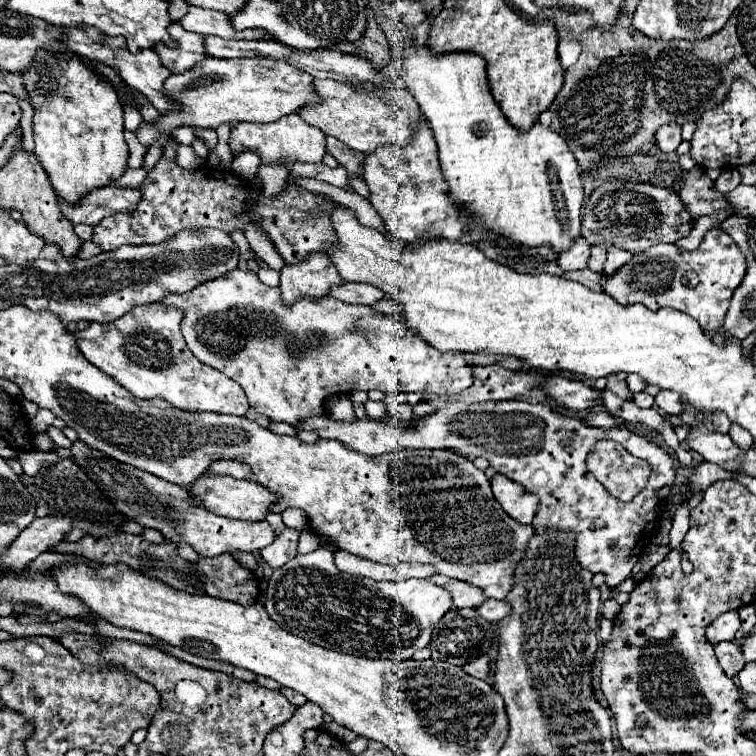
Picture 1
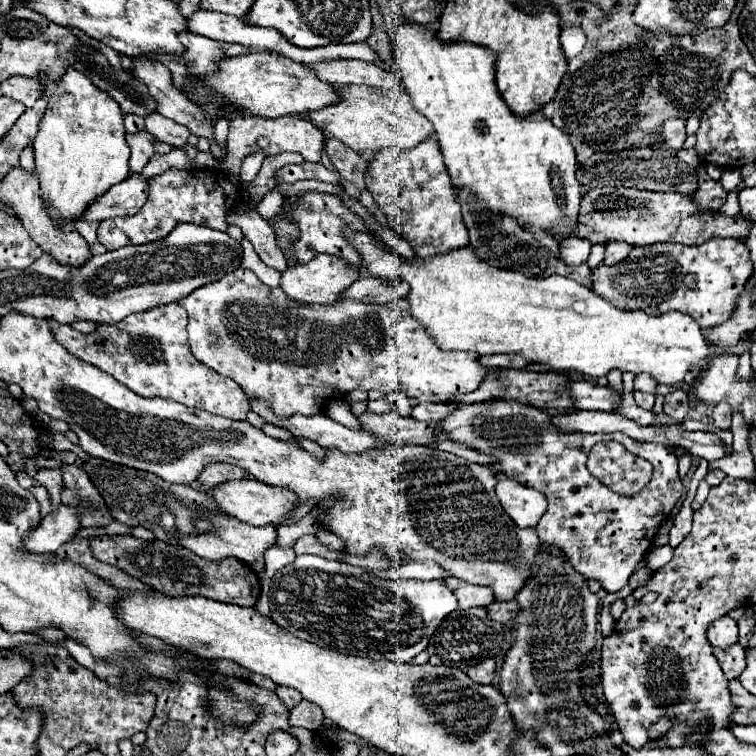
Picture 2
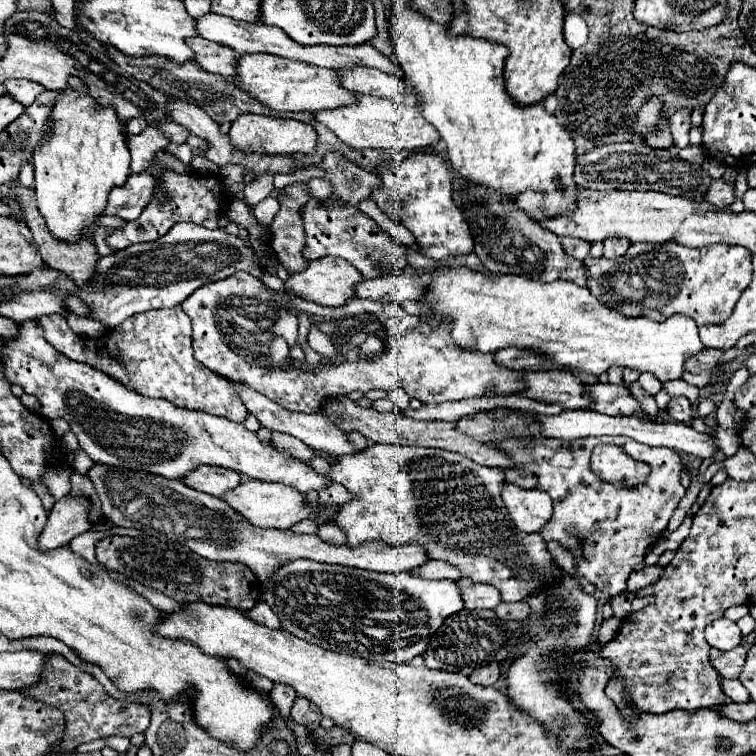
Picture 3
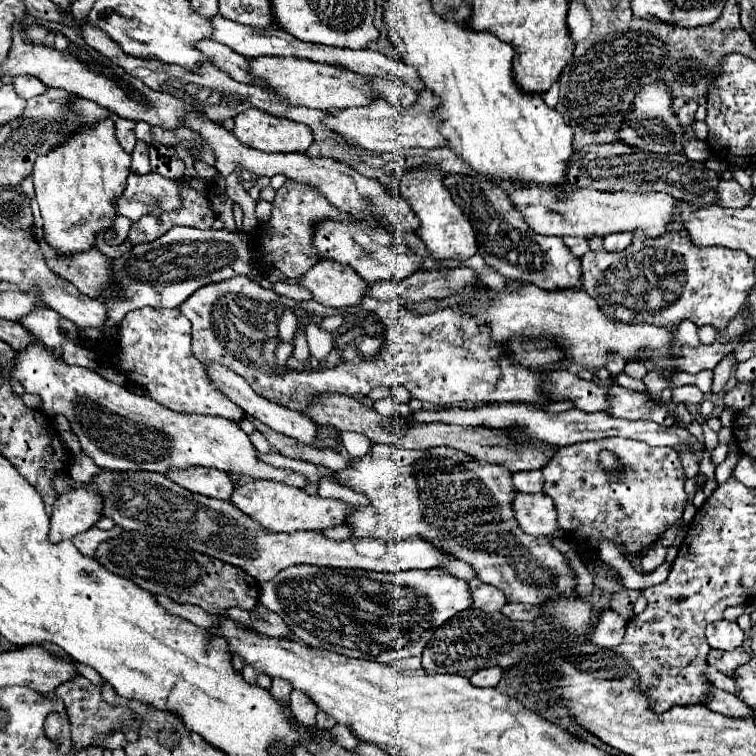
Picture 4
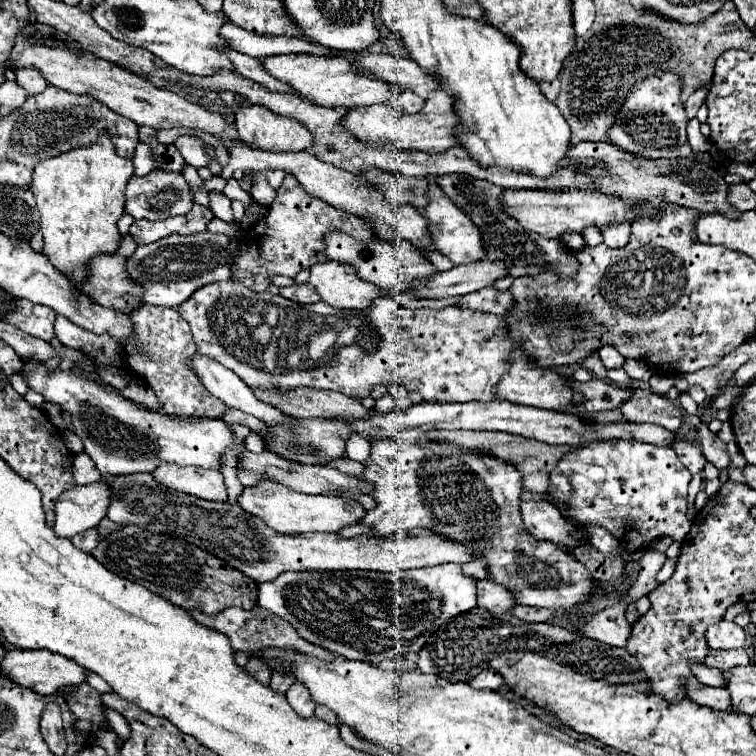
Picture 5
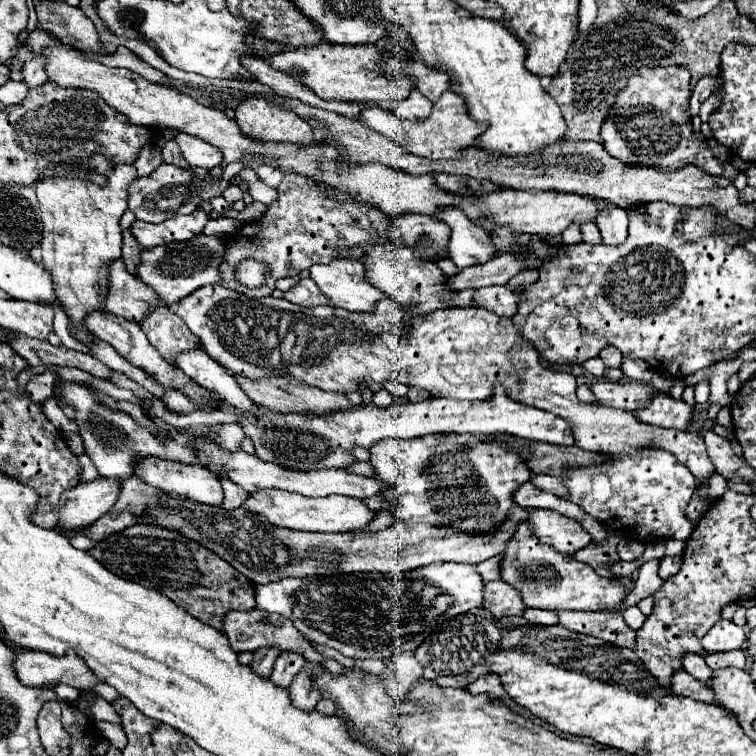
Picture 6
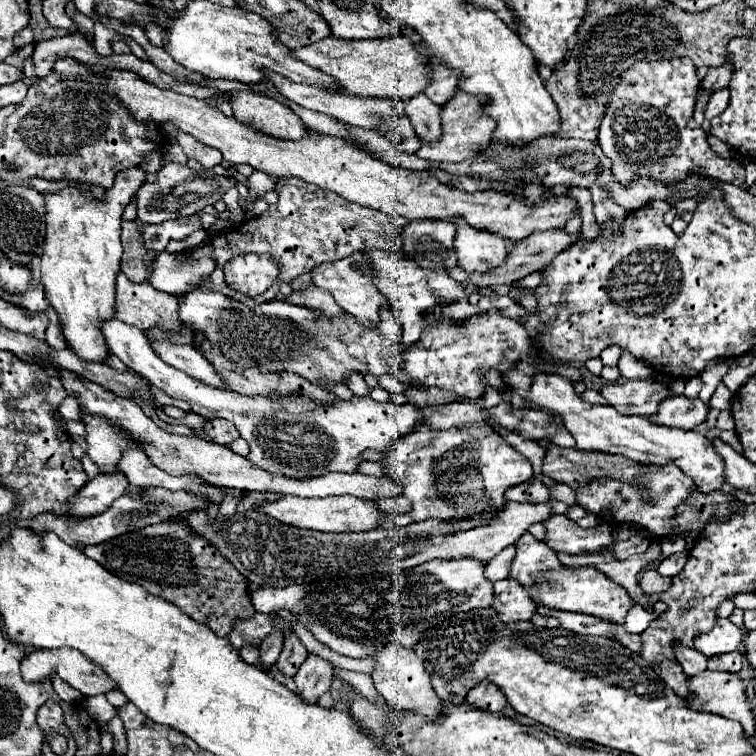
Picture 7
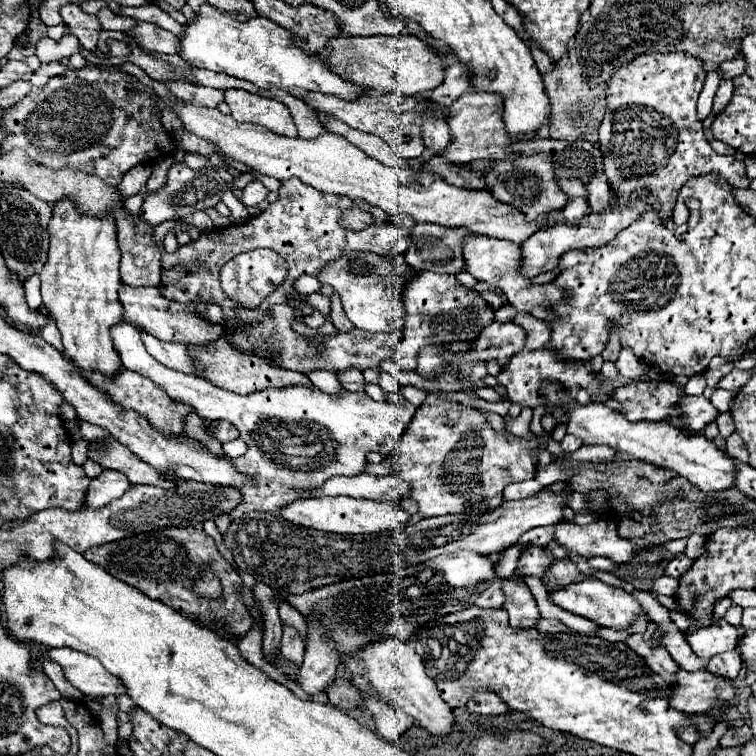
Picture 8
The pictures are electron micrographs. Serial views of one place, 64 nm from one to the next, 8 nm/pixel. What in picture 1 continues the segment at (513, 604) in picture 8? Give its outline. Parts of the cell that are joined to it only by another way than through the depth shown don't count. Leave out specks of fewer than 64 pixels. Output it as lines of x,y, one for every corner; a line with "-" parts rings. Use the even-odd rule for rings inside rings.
430,576
430,580
438,586
444,586
450,596
452,596
452,608
450,610
460,610
460,608
474,608
478,604
484,602
484,594
480,592
480,588
466,584
462,580
452,580
452,578
444,578
444,576

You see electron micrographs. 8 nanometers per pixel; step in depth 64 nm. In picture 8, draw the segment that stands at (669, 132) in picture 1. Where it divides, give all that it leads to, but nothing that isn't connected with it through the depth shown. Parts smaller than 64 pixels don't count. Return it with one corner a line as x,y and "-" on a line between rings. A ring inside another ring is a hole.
734,58
730,62
724,62
722,66
716,68
716,72
720,74
720,80
728,80
728,78
734,78
734,76
740,76
744,72
744,60
742,58

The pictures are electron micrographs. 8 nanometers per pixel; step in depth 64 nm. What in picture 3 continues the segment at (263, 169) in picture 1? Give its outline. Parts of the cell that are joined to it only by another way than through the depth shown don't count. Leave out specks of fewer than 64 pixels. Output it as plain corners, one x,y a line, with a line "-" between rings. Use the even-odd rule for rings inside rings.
268,196
258,206
254,206
254,214
256,214
256,218
264,226
270,226
270,222
274,220
274,216
276,216
278,210
280,210
280,204
278,204
278,198
276,196

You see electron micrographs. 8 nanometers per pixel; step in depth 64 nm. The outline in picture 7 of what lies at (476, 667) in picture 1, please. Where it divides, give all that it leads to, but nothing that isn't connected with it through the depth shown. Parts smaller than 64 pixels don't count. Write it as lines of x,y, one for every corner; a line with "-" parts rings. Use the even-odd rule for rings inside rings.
480,682
476,684
466,700
476,706
476,708
484,708
484,710
490,710
490,712
500,712
504,706
506,706
506,696
500,692
500,688
496,688
496,684
492,682

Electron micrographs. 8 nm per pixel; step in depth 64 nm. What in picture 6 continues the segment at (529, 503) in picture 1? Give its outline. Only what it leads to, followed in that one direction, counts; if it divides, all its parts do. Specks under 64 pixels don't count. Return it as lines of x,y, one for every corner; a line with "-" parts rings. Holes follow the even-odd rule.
528,508
528,524
534,536
564,554
574,554
592,542
580,522
556,514
556,510
550,508

